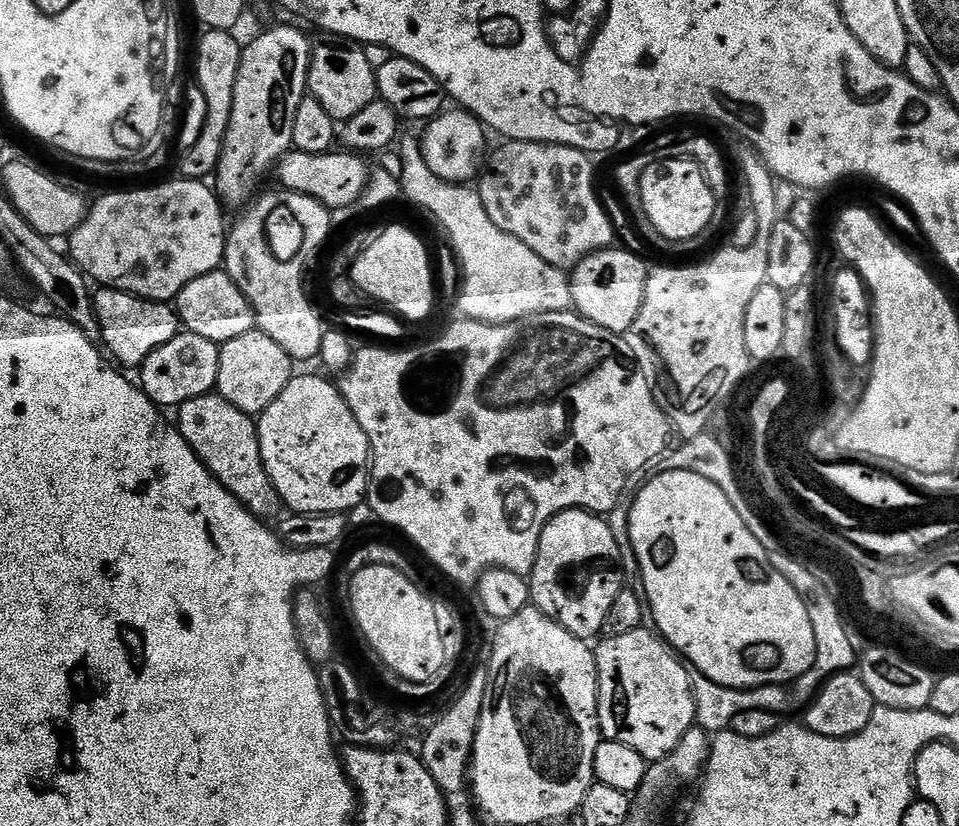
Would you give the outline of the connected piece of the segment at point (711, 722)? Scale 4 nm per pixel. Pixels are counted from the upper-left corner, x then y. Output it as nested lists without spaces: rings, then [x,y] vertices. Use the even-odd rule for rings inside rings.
[[[832,652],[819,653],[814,666],[810,666],[810,670],[806,670],[806,674],[802,674],[796,680],[791,680],[789,684],[771,684],[770,686],[747,688],[746,690],[734,690],[726,686],[718,686],[707,680],[697,668],[689,667],[688,677],[694,694],[697,727],[709,734],[719,734],[729,729],[732,718],[744,711],[772,711],[781,718],[787,717],[787,712],[798,711],[797,713],[799,713],[801,710],[807,709],[808,705],[815,700],[817,692],[834,675],[836,675],[836,660]]]

